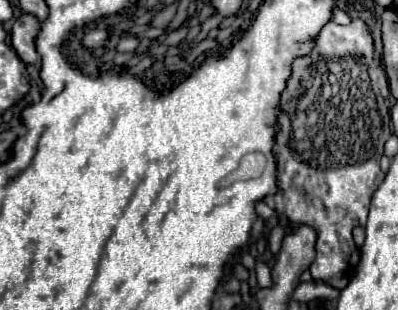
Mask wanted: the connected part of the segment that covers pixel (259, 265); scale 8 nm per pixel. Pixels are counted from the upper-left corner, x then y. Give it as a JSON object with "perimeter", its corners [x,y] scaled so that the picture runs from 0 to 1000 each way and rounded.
{"perimeter":[[[646,842],[641,858],[641,874],[646,874],[646,906],[651,906],[651,926],[681,926],[681,868],[666,855],[663,845]]]}

